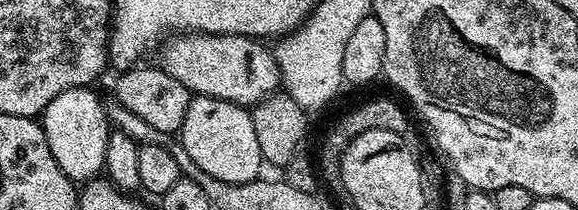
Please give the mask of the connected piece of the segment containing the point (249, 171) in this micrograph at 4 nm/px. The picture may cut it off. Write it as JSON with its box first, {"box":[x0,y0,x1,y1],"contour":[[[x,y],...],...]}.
{"box":[179,96,262,182],"contour":[[[193,96],[187,106],[187,118],[183,118],[179,139],[187,154],[191,154],[191,162],[195,162],[203,174],[219,178],[219,182],[251,182],[262,175],[259,138],[255,138],[248,107],[210,96]]]}

